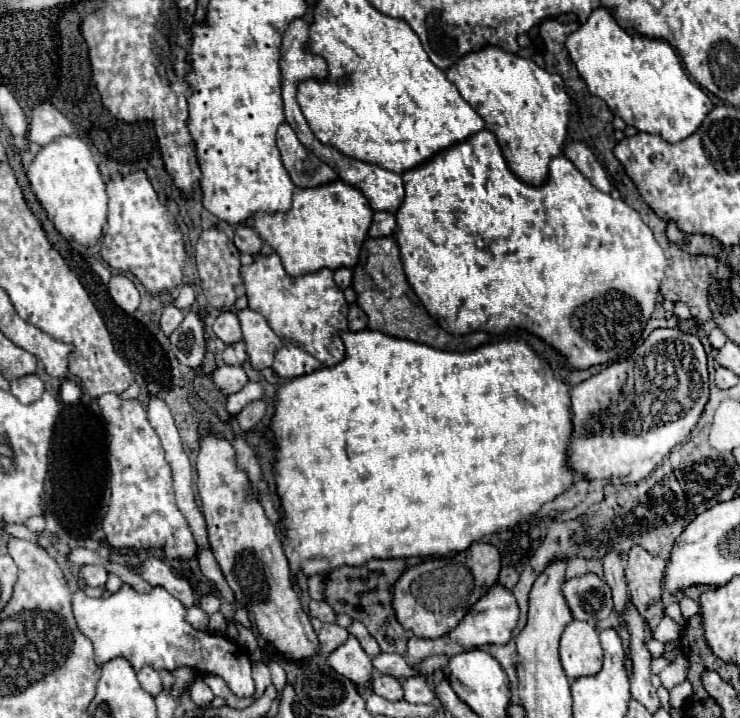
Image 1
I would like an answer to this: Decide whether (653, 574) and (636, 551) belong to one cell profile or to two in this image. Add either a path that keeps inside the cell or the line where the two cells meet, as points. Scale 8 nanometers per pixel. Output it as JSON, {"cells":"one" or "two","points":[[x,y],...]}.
{"cells":"one","points":[[633,562]]}

